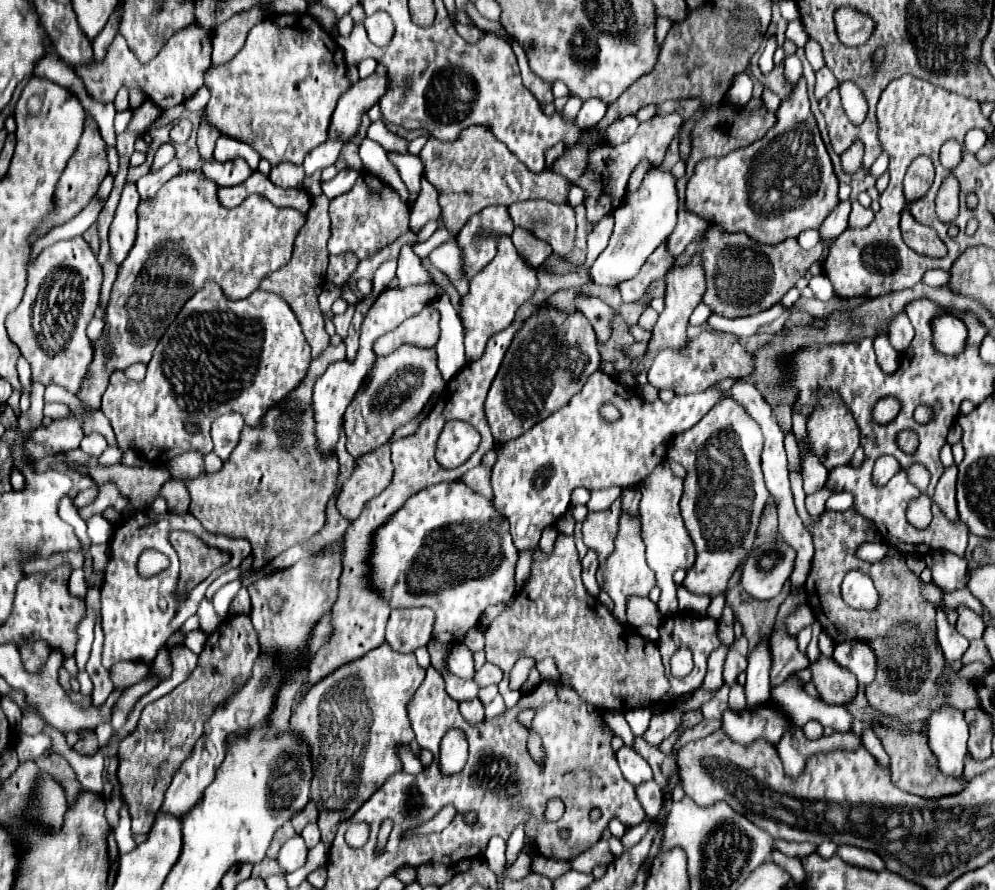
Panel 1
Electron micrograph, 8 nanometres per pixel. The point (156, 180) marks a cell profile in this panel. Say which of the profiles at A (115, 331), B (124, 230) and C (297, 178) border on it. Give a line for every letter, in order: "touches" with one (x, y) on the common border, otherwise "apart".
A: touches (161, 186)
B: touches (138, 192)
C: apart

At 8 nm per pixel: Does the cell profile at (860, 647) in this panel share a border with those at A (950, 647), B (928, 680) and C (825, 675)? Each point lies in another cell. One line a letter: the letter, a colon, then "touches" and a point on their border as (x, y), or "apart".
A: apart
B: touches (872, 648)
C: touches (847, 669)

